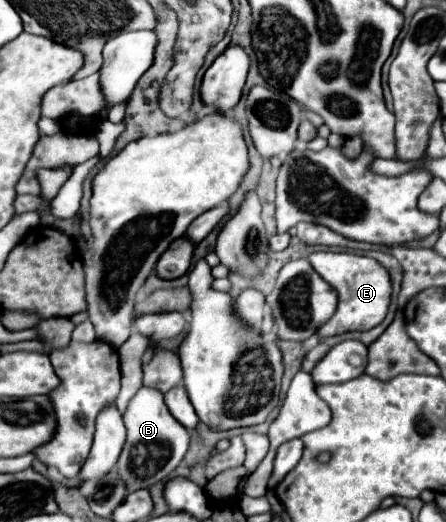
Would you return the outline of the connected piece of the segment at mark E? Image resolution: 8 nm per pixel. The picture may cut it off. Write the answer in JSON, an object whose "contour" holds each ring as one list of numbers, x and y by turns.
{"contour":[[312,253,310,263,316,269,316,273,320,273,320,277,328,281,330,287,334,287,338,293,336,313,316,331,320,339,348,333,352,329,372,329,378,323,382,323,390,305,392,285,388,271,376,259,350,253]]}

